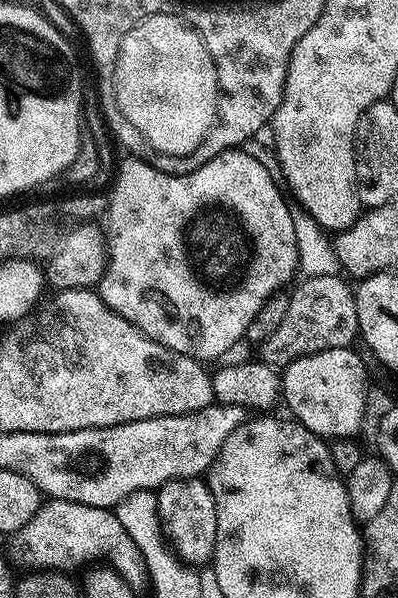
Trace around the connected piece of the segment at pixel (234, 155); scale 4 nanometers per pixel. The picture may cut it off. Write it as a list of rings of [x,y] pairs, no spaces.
[[[230,150],[228,152],[220,152],[215,158],[211,158],[203,166],[199,166],[199,170],[195,170],[191,174],[183,174],[182,176],[172,176],[171,174],[163,174],[159,170],[153,168],[152,163],[146,162],[141,158],[125,158],[121,164],[121,169],[117,172],[117,181],[113,184],[113,193],[109,196],[109,228],[107,227],[107,259],[105,261],[105,273],[101,279],[99,285],[99,295],[101,301],[108,306],[111,310],[115,310],[123,318],[127,318],[138,328],[147,338],[151,338],[155,342],[159,342],[163,346],[167,346],[171,350],[176,352],[183,352],[187,356],[193,357],[194,360],[200,360],[202,362],[210,362],[217,356],[217,352],[229,352],[233,347],[236,346],[238,339],[239,341],[244,337],[247,326],[251,326],[251,318],[255,318],[255,314],[259,314],[259,310],[263,310],[263,306],[268,300],[272,299],[273,296],[278,295],[282,291],[281,288],[289,280],[289,275],[298,275],[298,258],[297,248],[295,242],[295,229],[289,222],[289,206],[290,201],[283,198],[283,194],[276,188],[272,182],[274,173],[268,171],[256,160],[253,156],[248,156],[245,150]]]

